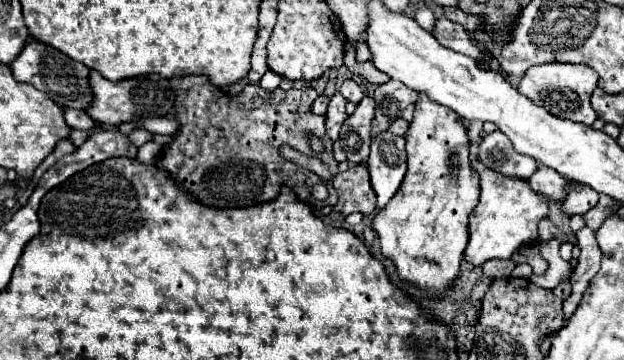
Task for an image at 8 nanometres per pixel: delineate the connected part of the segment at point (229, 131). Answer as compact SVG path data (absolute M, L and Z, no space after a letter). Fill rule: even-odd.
M196 75L170 79L170 87L174 87L176 93L174 103L178 109L176 117L180 129L174 133L172 143L164 149L160 165L198 201L210 207L250 207L274 199L282 185L288 185L300 201L316 207L334 205L338 201L332 181L326 181L330 193L328 199L316 201L310 187L322 179L316 173L304 173L304 179L300 179L296 173L302 169L280 155L280 147L290 145L292 149L326 163L332 175L338 173L338 163L332 155L332 141L326 139L324 131L326 117L310 111L314 99L318 97L314 87L292 87L290 91L282 91L278 87L274 91L266 91L260 85L246 85L240 95L226 95L206 77ZM310 135L320 137L324 143L322 153L310 149Z

